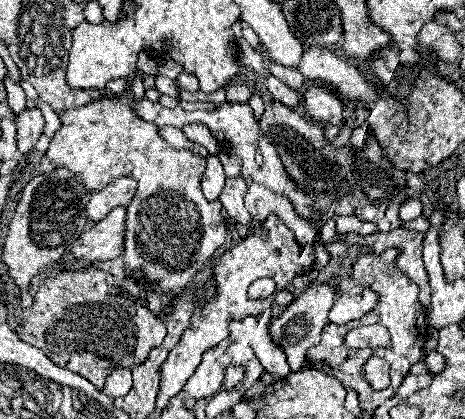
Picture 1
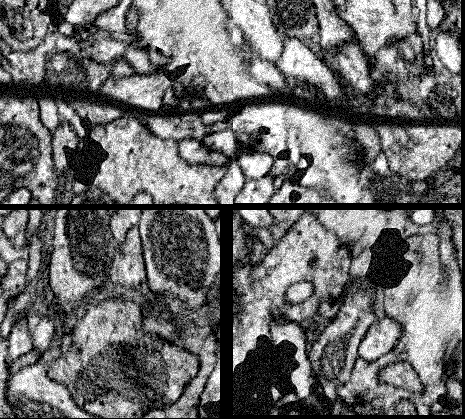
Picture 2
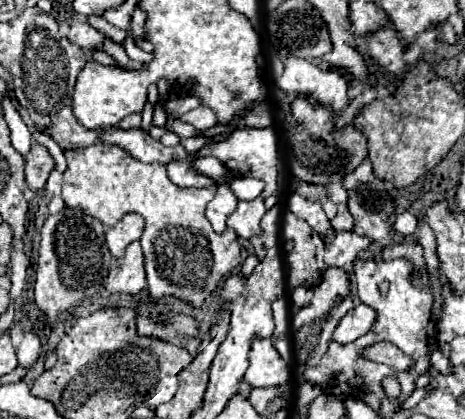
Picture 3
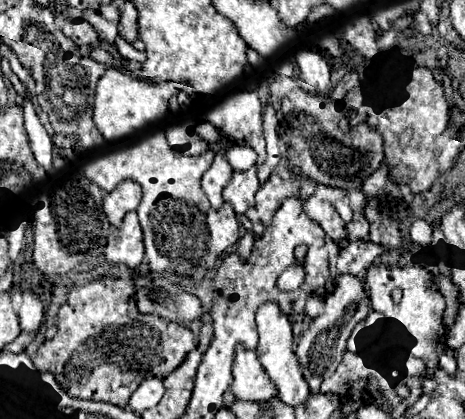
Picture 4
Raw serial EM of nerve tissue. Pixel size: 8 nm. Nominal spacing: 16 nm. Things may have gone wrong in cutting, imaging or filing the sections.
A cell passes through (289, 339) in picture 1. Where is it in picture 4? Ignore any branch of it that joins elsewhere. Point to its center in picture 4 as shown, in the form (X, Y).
(321, 347)

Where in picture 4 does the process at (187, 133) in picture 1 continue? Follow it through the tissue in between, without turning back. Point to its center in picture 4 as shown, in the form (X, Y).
(206, 131)

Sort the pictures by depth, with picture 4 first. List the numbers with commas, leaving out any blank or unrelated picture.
4, 3, 2, 1

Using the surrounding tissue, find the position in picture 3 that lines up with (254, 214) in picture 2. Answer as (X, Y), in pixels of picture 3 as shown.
(247, 227)

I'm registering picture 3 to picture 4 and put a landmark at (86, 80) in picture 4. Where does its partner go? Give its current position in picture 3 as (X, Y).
(65, 74)

